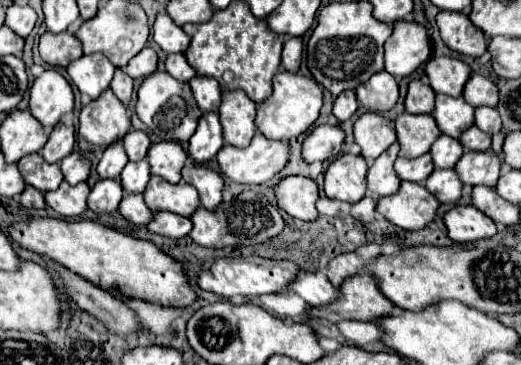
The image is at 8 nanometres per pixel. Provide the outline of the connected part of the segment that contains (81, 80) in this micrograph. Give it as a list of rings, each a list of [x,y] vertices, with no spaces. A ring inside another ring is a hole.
[[[103,53],[83,55],[67,67],[67,73],[77,89],[91,99],[97,99],[109,87],[113,71],[115,67],[111,69],[111,63]]]

